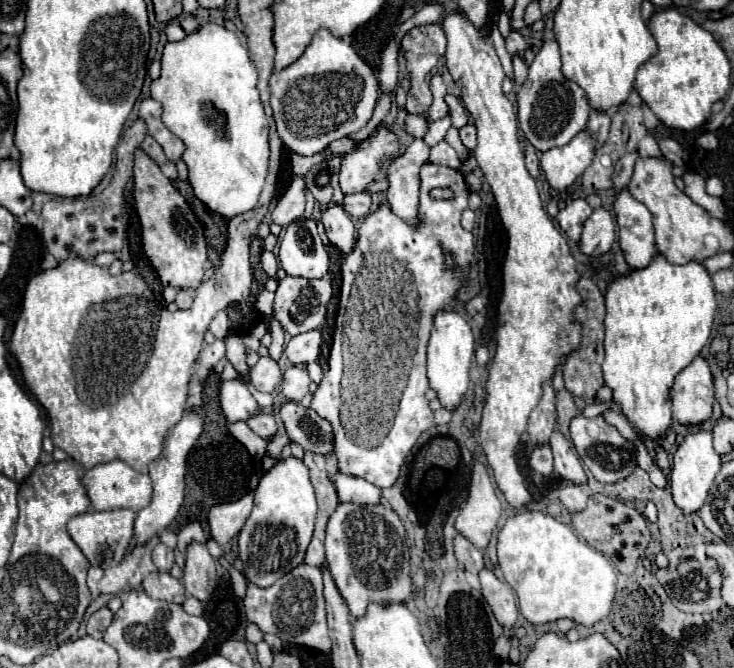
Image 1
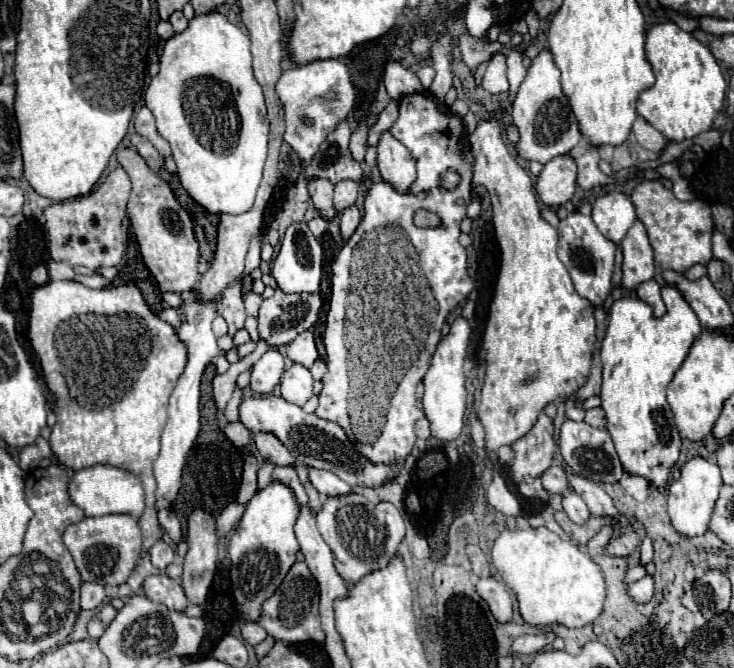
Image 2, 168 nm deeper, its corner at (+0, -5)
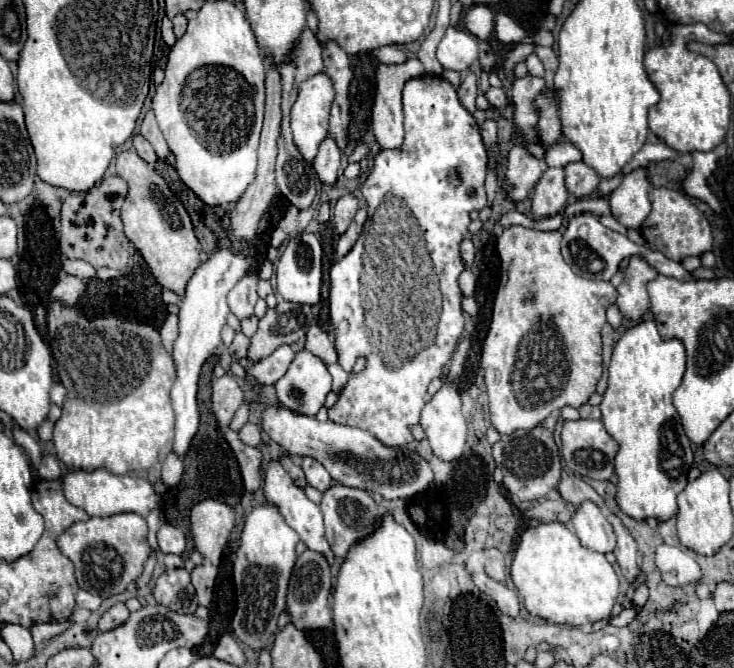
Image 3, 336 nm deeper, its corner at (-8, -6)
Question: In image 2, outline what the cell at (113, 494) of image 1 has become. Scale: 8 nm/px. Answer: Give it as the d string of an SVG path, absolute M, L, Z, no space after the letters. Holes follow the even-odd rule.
M95 465L89 469L81 469L73 475L69 483L71 501L85 511L87 517L99 517L109 513L127 513L131 517L141 517L145 511L145 491L141 479L121 467L113 465Z

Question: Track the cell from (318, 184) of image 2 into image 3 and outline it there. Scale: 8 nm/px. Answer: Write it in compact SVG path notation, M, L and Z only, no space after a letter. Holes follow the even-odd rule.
M329 134L319 144L319 152L317 152L315 160L313 160L313 168L317 170L323 184L333 184L337 180L337 176L339 176L341 150L339 150L337 142Z

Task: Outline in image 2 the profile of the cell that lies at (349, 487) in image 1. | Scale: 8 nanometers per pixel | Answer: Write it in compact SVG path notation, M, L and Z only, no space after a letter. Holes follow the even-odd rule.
M311 469L309 471L309 481L315 485L315 489L323 495L323 497L339 497L339 495L349 495L353 493L353 487L349 483L343 483L343 479L339 479L335 473L331 471L317 471Z

